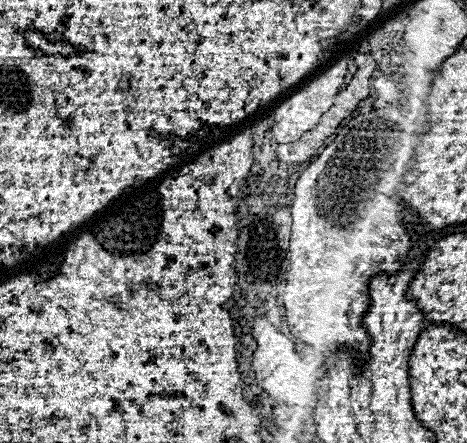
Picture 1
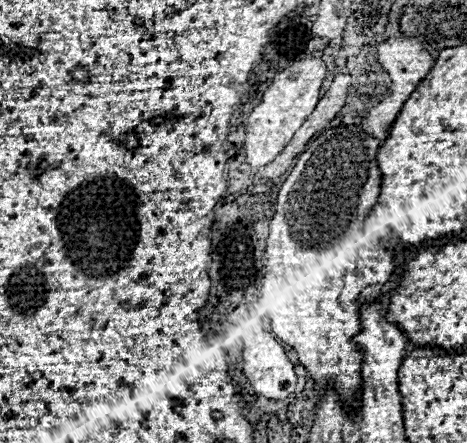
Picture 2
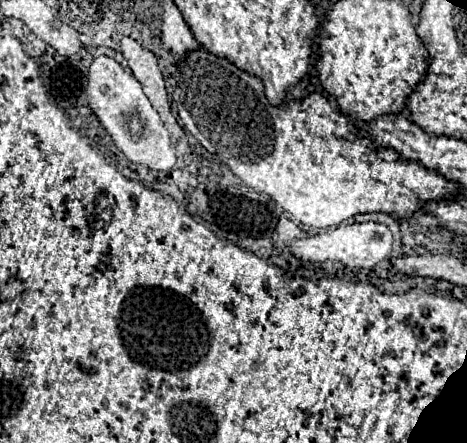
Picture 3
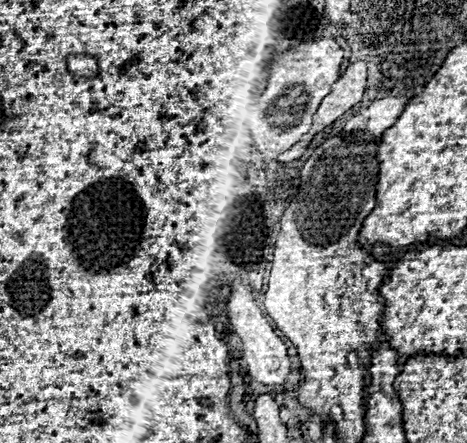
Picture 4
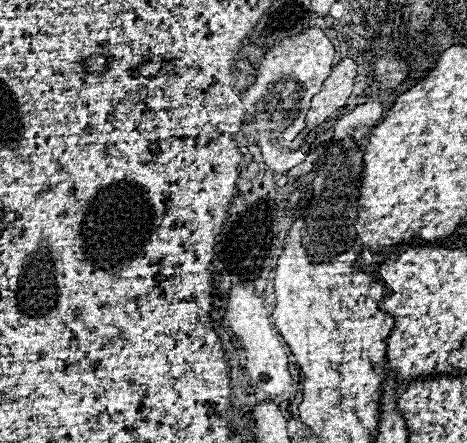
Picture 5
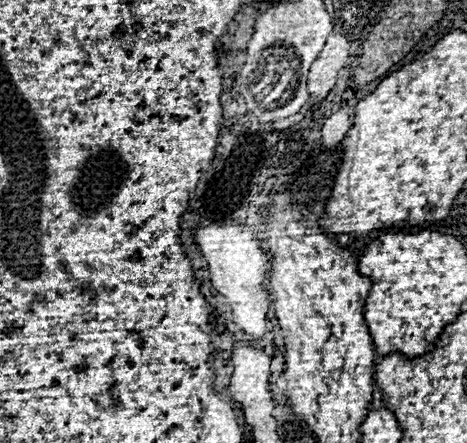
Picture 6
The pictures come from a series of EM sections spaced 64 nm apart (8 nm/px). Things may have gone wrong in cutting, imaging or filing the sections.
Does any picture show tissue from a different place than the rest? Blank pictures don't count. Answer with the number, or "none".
none

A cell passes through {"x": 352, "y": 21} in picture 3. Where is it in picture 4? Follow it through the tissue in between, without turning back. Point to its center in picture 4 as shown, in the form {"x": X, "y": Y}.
{"x": 439, "y": 300}

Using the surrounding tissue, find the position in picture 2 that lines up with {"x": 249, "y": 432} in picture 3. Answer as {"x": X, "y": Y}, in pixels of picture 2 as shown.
{"x": 39, "y": 343}

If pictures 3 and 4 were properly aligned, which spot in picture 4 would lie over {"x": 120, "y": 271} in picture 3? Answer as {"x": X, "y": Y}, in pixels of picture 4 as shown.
{"x": 141, "y": 164}

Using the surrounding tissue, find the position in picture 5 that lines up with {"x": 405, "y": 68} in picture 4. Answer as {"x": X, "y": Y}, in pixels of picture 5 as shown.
{"x": 394, "y": 66}

